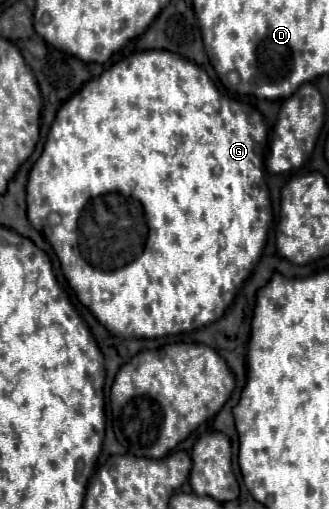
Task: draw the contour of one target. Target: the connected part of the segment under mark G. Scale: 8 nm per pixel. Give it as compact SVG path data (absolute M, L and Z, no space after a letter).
M162 49L140 51L114 63L100 77L88 81L58 109L56 119L46 137L44 151L28 175L26 185L28 219L38 231L44 233L44 237L54 247L62 263L62 271L70 287L78 293L80 303L86 305L110 333L124 339L126 337L154 339L194 331L208 323L214 323L224 315L226 307L232 303L236 291L250 275L264 247L272 211L268 187L264 183L264 157L260 153L260 149L266 147L266 143L268 143L268 129L264 125L264 117L260 115L260 111L250 109L248 105L242 105L238 99L220 93L214 81L206 75L206 71L198 67L194 61Z

